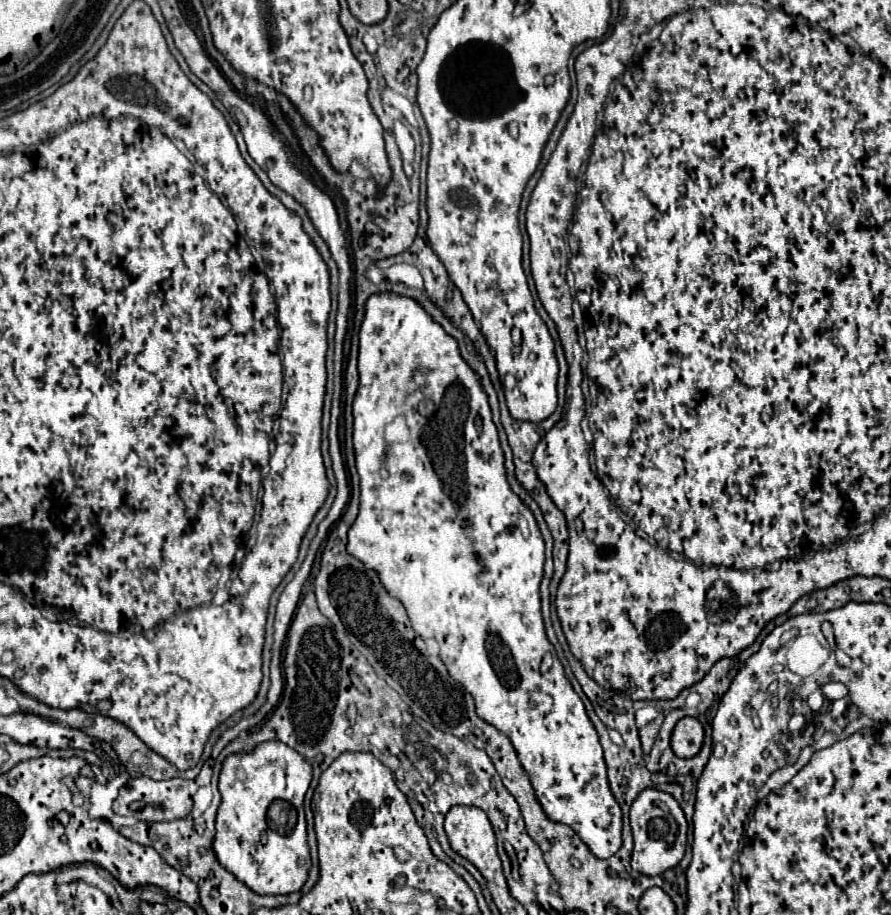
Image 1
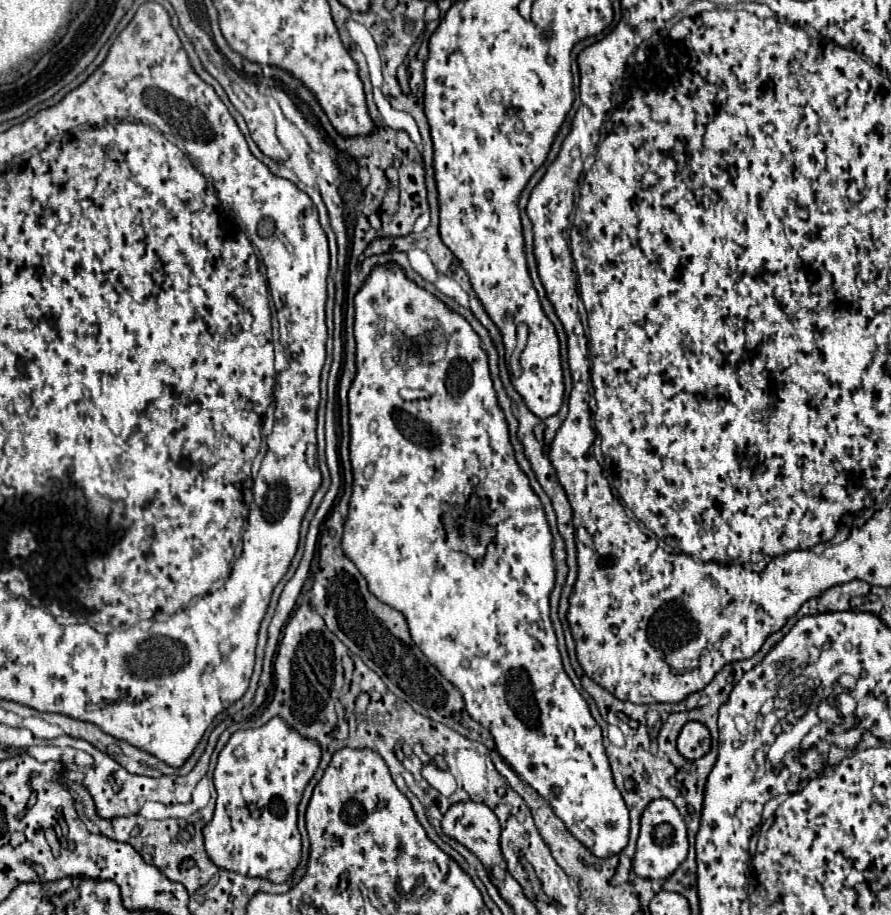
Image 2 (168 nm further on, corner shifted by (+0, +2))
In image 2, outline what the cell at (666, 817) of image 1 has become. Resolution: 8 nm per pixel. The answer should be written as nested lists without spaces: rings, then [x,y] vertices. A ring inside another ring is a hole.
[[[657,798],[649,802],[641,816],[641,832],[637,840],[637,852],[633,858],[633,870],[637,876],[647,880],[665,880],[671,876],[677,866],[687,858],[687,826],[675,808],[675,804],[667,798]]]

